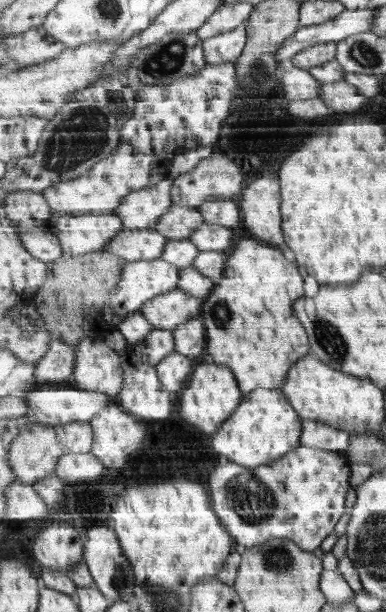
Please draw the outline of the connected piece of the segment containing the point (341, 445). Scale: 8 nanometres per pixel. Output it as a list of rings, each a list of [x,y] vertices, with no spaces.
[[[303,419],[302,446],[340,452],[346,456],[350,440],[350,431],[313,419]]]

